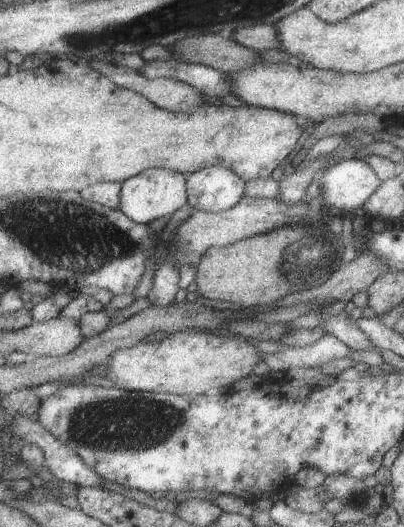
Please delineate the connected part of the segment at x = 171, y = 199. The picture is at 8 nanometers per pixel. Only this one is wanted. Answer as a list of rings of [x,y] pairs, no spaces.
[[[169,168],[148,169],[122,183],[121,209],[139,223],[149,224],[189,204],[187,175]]]

